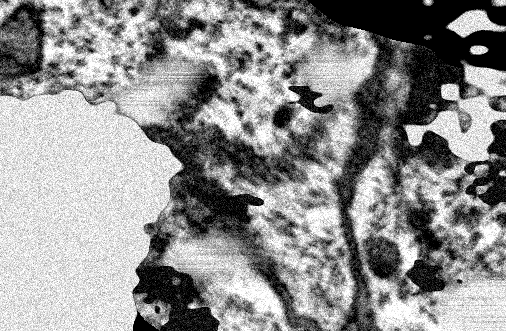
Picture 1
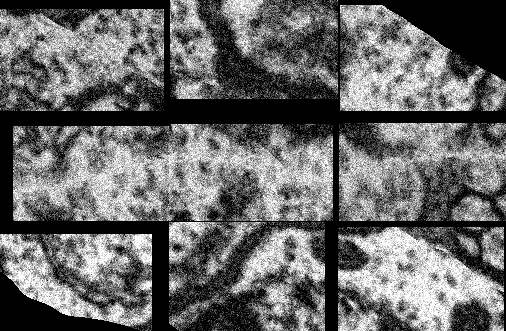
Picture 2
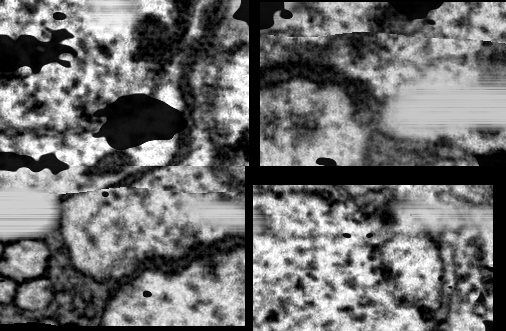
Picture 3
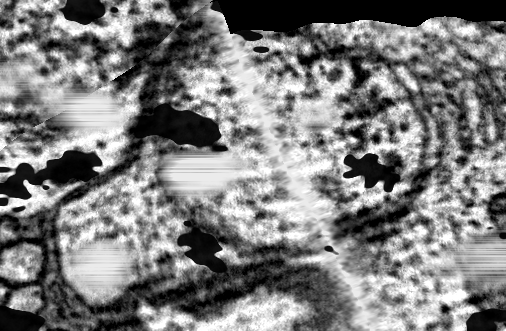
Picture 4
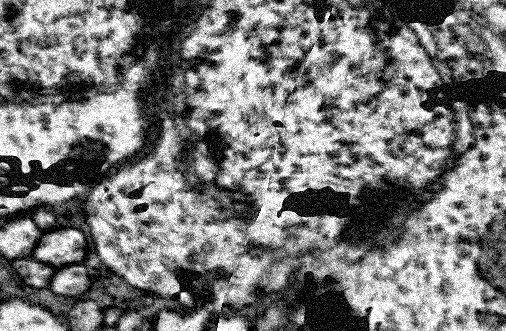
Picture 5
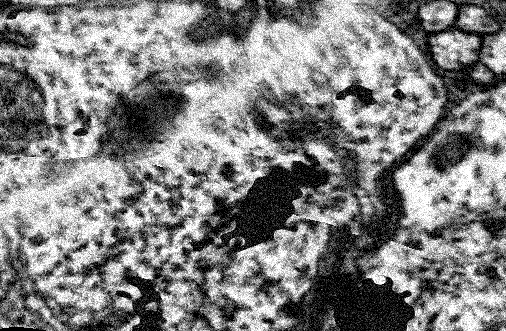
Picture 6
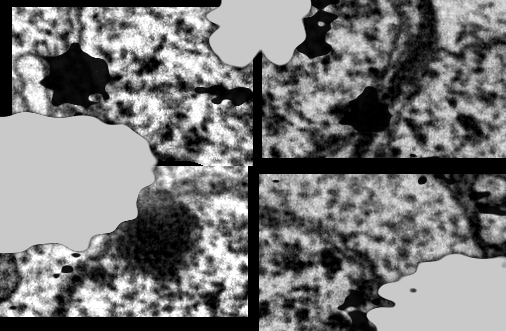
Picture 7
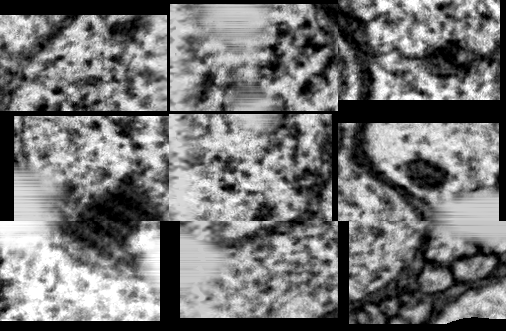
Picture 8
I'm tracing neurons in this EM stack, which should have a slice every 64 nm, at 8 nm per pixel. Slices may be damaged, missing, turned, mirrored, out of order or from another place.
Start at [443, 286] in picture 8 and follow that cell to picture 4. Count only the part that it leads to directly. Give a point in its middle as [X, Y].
[25, 301]

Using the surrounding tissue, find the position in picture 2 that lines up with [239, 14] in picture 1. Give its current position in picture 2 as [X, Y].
[79, 203]

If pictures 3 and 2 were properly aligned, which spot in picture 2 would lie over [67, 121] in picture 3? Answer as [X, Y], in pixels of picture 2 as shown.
[365, 317]

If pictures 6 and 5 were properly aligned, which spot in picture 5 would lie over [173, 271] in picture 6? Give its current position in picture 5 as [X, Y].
[308, 80]

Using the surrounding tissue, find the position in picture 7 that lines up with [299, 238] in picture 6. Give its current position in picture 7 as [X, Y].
[352, 54]

